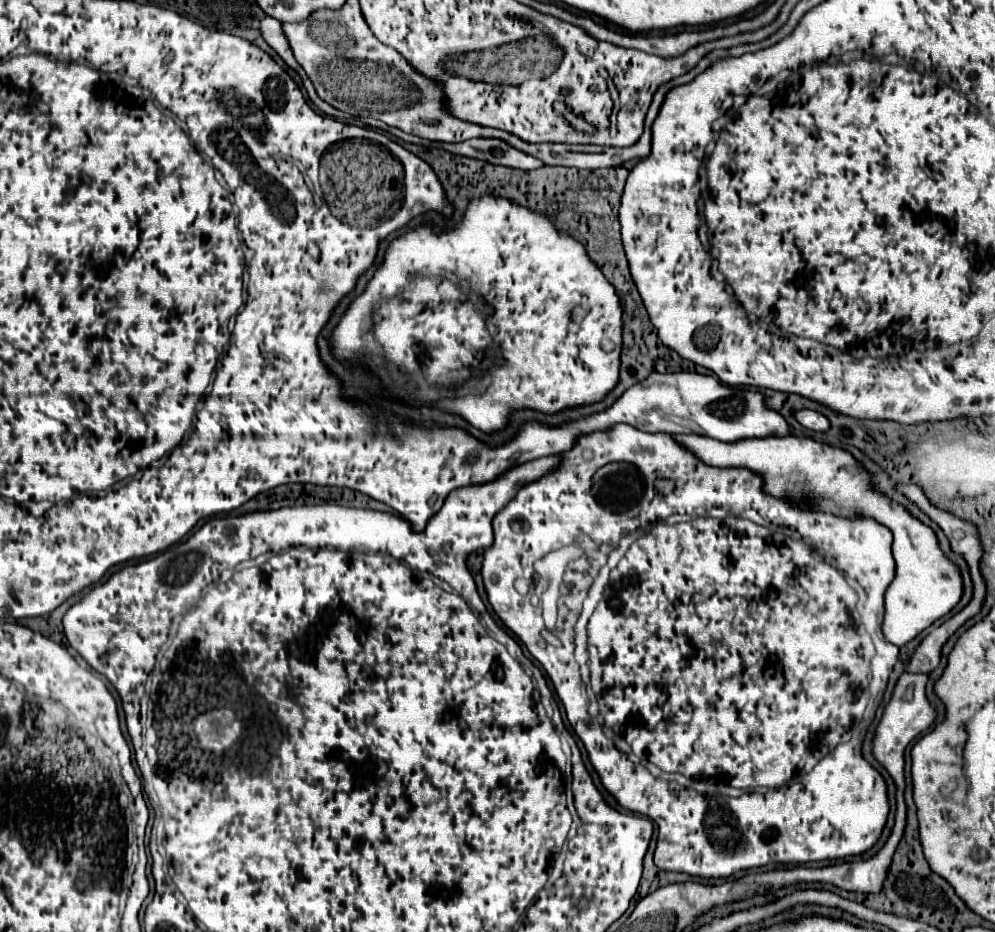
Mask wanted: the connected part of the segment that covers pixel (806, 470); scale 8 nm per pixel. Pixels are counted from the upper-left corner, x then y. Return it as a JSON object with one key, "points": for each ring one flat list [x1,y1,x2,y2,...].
{"points":[[673,435,673,439,691,451,699,461,713,467,745,467,761,475,763,491,775,499,789,499,801,507,833,513,837,517,855,519,867,517,893,533,895,579,885,591,883,635,893,645,901,647,949,613,961,599,963,585,957,567,939,549,935,533,913,519,901,505,871,487,869,475,843,449,817,443,809,437,767,437,743,439,743,443,723,443,701,435]]}

